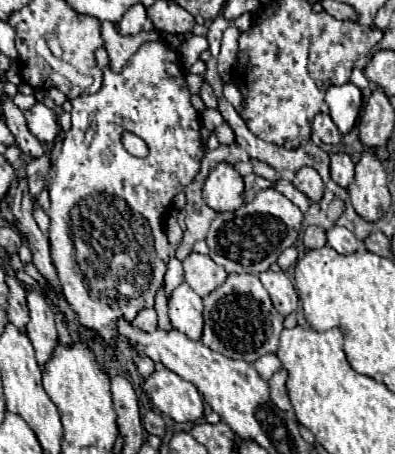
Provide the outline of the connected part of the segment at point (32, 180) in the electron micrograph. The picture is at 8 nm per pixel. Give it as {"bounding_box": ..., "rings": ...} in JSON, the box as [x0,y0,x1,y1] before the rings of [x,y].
{"bounding_box":[27,156,49,198],"rings":[[[41,156],[41,158],[33,158],[27,164],[27,180],[29,180],[29,192],[33,198],[39,196],[39,192],[45,188],[45,178],[49,172],[49,156]]]}

